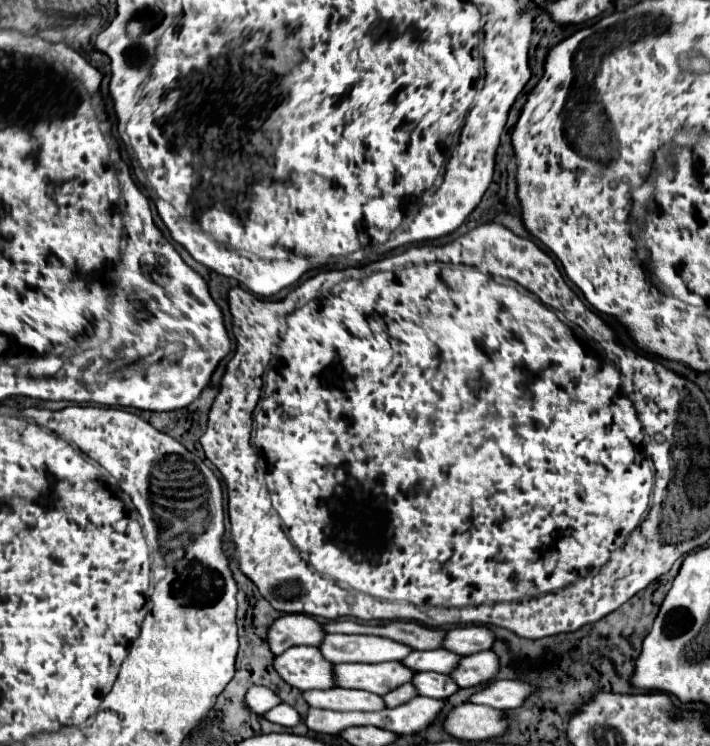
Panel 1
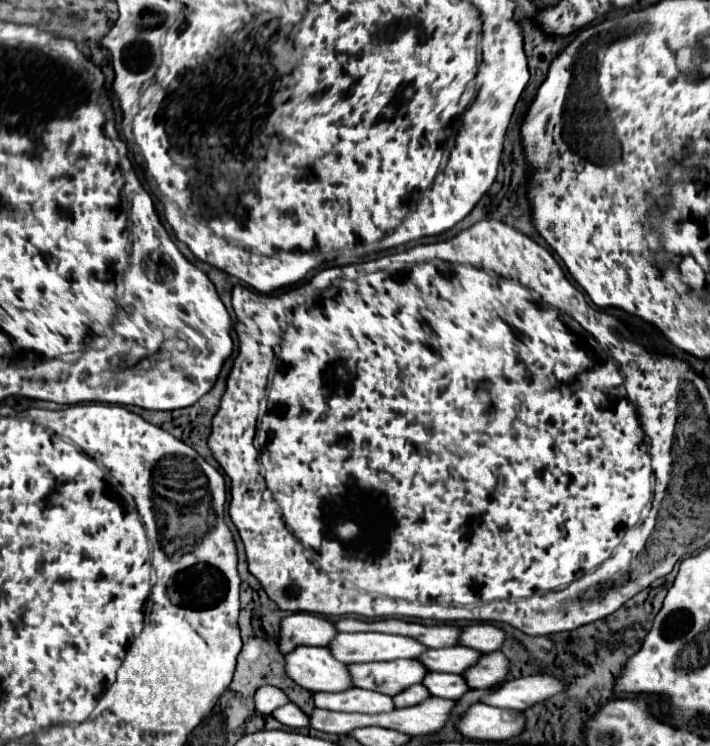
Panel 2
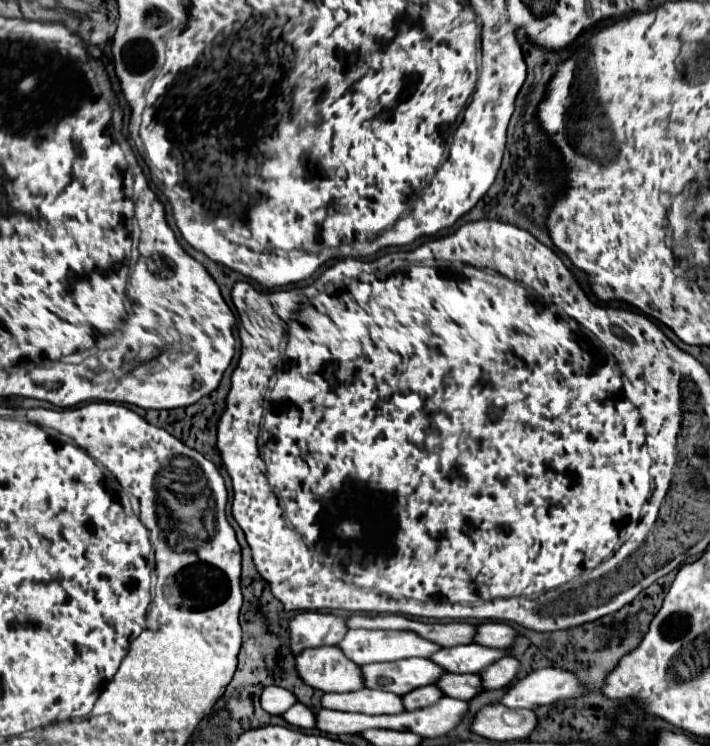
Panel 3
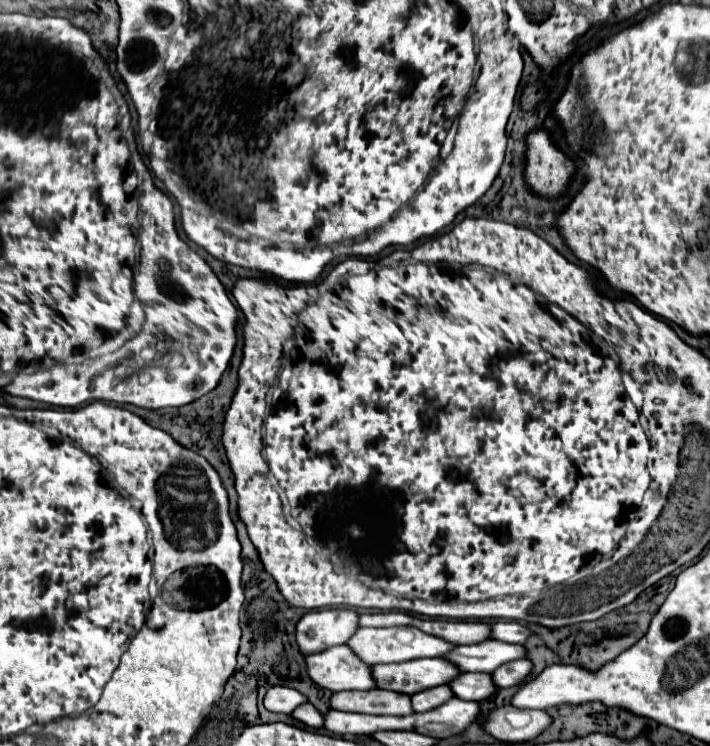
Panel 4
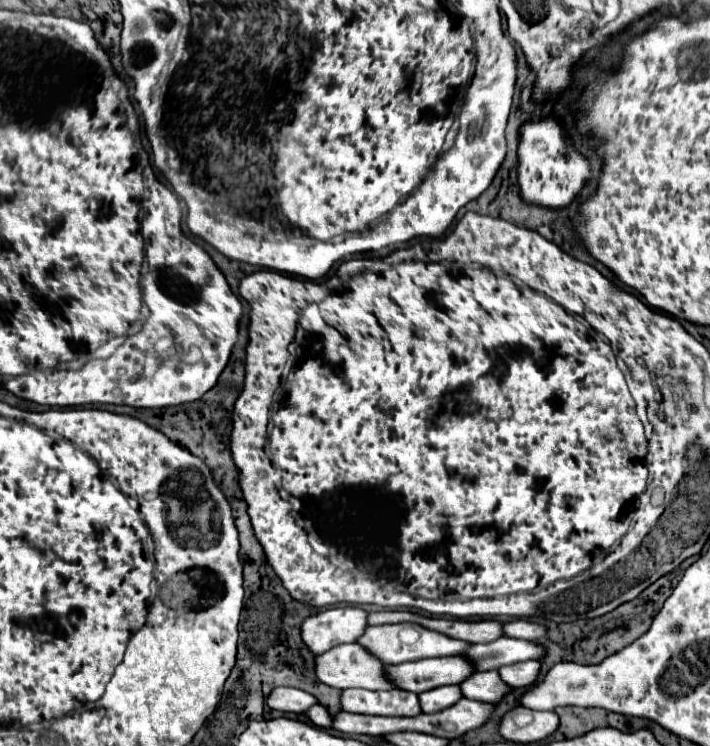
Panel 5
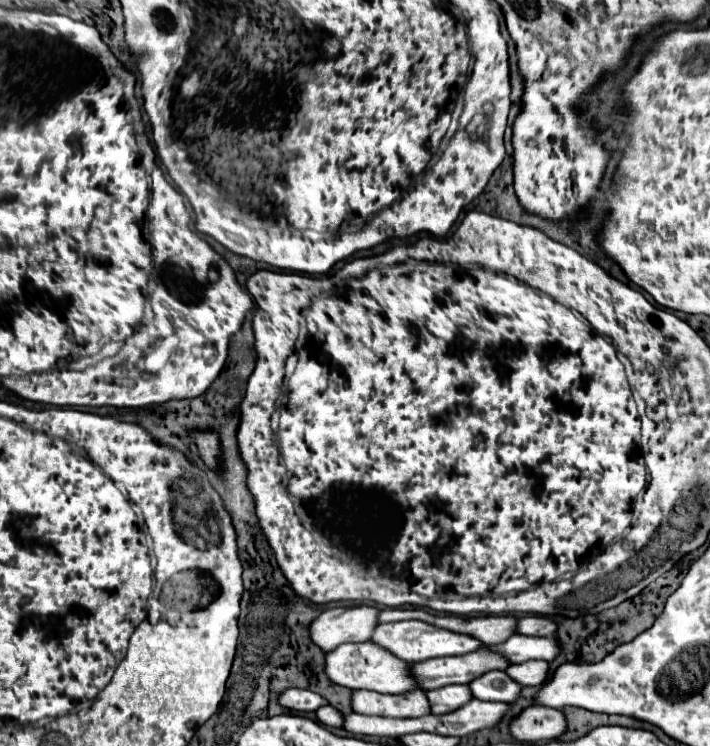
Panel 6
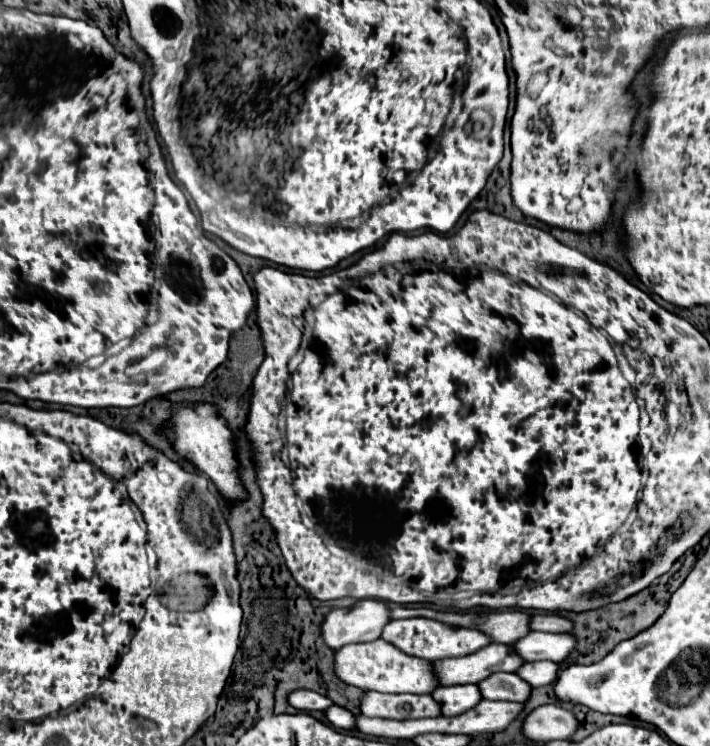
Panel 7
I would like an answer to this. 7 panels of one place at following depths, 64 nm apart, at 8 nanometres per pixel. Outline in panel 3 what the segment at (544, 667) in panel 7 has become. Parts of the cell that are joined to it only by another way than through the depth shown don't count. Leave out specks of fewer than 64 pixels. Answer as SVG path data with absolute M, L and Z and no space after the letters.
M506 656L506 658L498 660L496 664L492 664L490 668L486 668L484 672L480 672L482 684L484 684L484 688L488 688L488 690L506 688L506 686L516 678L516 674L518 674L520 670L522 670L522 664L520 664L514 656Z

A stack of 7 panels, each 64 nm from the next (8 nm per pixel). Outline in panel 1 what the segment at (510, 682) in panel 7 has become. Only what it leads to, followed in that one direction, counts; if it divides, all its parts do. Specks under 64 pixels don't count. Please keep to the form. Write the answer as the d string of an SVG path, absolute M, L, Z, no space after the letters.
M418 672L412 684L416 686L420 696L438 698L438 700L440 698L446 700L460 690L460 686L454 684L454 680L448 674L438 674L438 672Z

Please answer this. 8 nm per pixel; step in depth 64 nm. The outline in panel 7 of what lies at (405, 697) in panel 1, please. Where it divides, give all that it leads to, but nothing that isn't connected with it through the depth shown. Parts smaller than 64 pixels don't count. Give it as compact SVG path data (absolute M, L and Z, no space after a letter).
M464 684L464 686L440 686L432 692L432 698L440 702L444 716L456 716L464 714L464 710L474 708L482 696L480 688L476 684Z

